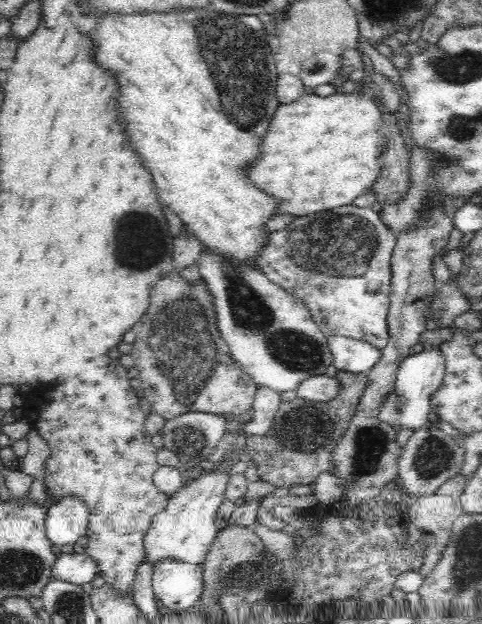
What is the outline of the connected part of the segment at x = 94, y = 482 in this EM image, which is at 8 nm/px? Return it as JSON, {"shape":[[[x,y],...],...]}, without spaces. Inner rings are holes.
{"shape":[[[106,355],[102,357],[96,357],[96,359],[90,359],[88,363],[84,363],[82,367],[82,373],[78,373],[76,377],[68,377],[68,379],[56,379],[56,383],[46,383],[44,387],[34,387],[32,391],[26,392],[23,396],[21,406],[19,406],[16,411],[20,418],[25,419],[30,422],[31,427],[36,429],[40,437],[46,441],[48,447],[50,448],[51,454],[46,462],[46,487],[50,489],[52,493],[52,499],[54,501],[60,501],[62,498],[66,497],[78,497],[81,501],[86,503],[89,509],[89,524],[87,527],[88,539],[90,539],[90,547],[85,548],[85,553],[88,554],[90,559],[95,560],[96,567],[99,568],[99,573],[101,577],[104,577],[104,581],[109,583],[113,590],[117,594],[122,595],[122,598],[127,596],[133,596],[132,583],[134,581],[134,575],[136,575],[136,569],[138,569],[138,563],[145,557],[145,547],[144,547],[144,536],[147,534],[148,528],[152,523],[153,517],[164,511],[167,505],[166,495],[164,495],[153,482],[153,475],[159,468],[159,463],[157,462],[157,449],[156,446],[151,442],[152,436],[148,434],[148,430],[145,427],[144,413],[140,410],[140,402],[137,397],[137,391],[130,386],[130,378],[126,376],[127,368],[120,364],[118,359],[110,359]]]}

